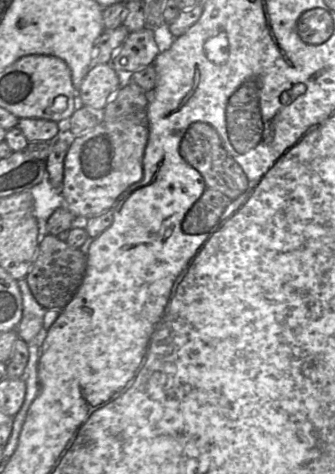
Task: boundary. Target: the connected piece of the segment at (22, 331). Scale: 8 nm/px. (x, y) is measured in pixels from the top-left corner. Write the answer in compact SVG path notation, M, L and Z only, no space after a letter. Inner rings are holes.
M25 278L17 281L22 296L23 314L16 332L18 337L27 343L34 339L43 327L46 309L37 302Z

